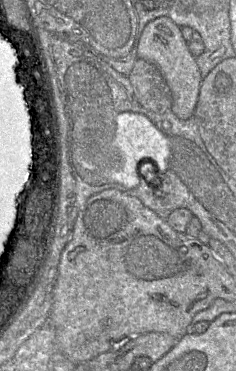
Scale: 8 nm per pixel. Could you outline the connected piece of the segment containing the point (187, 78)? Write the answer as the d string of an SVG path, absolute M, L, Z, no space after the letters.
M159 17L146 24L137 47L137 57L154 64L163 76L172 97L173 113L186 120L194 116L199 97L201 76L196 58L190 53L181 27L169 17Z

